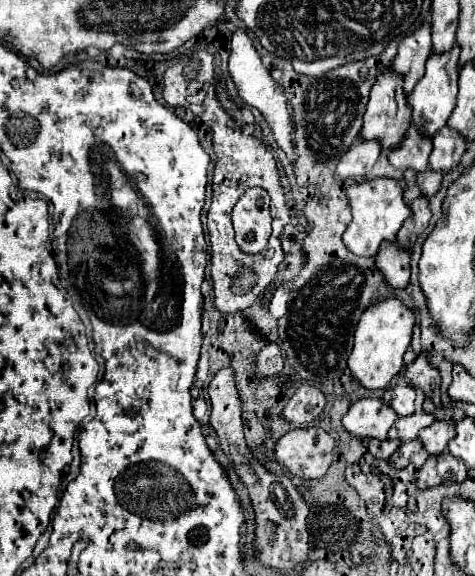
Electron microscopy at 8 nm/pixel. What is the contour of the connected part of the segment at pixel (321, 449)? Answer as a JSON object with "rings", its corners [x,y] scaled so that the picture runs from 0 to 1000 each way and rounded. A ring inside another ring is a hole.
{"rings":[[[644,740],[611,747],[585,764],[577,799],[602,813],[606,823],[636,833],[661,833],[686,823],[699,806],[699,785],[703,760],[678,743]]]}

